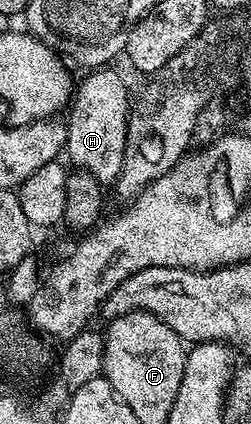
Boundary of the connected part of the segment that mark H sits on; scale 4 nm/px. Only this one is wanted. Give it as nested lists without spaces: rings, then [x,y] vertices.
[[[111,67],[93,69],[80,84],[77,85],[70,103],[70,118],[66,120],[67,140],[65,153],[74,162],[77,169],[90,172],[101,185],[110,186],[124,170],[126,136],[128,135],[128,115],[130,113],[130,98],[123,78]]]

